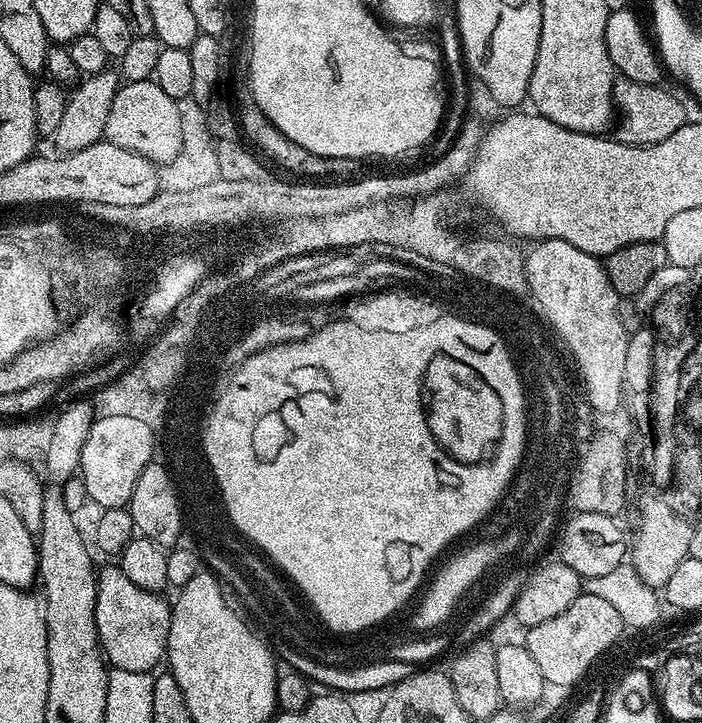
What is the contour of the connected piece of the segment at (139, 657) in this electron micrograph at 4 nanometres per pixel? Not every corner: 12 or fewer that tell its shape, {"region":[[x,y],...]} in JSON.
{"region":[[101,567],[96,629],[113,669],[165,659],[172,604]]}

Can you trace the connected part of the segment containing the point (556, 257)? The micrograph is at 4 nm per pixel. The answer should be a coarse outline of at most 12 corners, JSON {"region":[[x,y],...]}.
{"region":[[542,240],[527,291],[588,382],[618,382],[630,334],[603,263]]}

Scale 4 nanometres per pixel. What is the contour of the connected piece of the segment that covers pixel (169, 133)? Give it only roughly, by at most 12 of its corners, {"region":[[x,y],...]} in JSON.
{"region":[[155,79],[124,82],[103,139],[177,163],[186,118]]}

